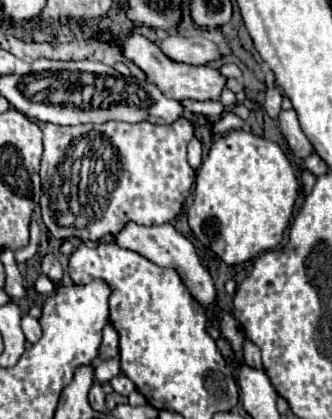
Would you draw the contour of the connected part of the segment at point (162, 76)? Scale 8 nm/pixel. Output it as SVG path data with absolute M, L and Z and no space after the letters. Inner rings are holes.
M96 31L94 33L94 39L96 41L102 41L102 43L120 43L122 47L122 55L132 61L134 65L138 65L150 83L158 85L158 89L170 97L170 99L176 99L176 101L182 101L182 99L196 99L196 101L206 101L206 99L212 99L216 101L224 89L224 83L226 79L212 67L194 67L194 65L186 65L186 63L178 63L178 61L170 61L170 57L166 57L162 53L162 49L158 49L158 41L148 41L144 35L140 33L130 33L128 37L118 37L114 35L112 31Z

